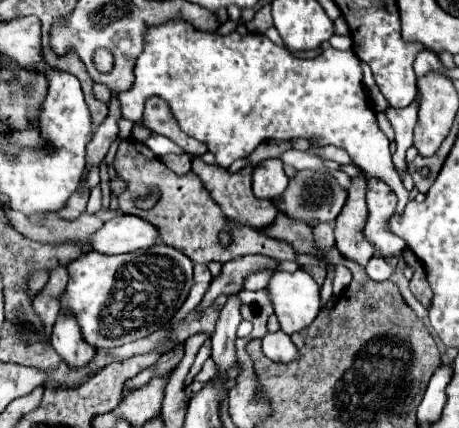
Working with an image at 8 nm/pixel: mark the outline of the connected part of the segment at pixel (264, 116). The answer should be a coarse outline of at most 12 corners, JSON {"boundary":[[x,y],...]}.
{"boundary":[[152,26],[122,118],[160,96],[228,168],[338,146],[408,204],[352,50]]}

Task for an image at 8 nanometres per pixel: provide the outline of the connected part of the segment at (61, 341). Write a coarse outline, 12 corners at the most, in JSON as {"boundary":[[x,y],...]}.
{"boundary":[[58,316],[52,348],[70,368],[88,366],[88,346],[74,316]]}

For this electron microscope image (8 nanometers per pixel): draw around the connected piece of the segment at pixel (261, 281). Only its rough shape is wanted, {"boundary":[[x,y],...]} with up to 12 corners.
{"boundary":[[274,272],[248,276],[244,288],[250,292],[266,288]]}

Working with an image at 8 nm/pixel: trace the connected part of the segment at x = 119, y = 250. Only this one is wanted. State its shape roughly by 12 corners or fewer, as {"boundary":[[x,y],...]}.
{"boundary":[[116,216],[90,250],[124,254],[150,248],[158,230],[138,216]]}

